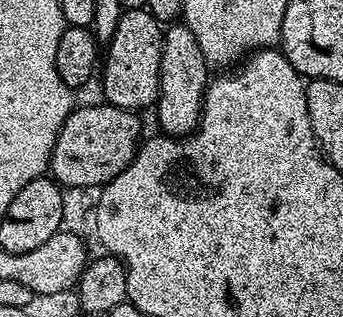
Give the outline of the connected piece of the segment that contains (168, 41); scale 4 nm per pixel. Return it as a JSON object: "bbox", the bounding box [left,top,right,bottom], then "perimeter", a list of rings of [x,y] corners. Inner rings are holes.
{"bbox":[154,21,210,137],"perimeter":[[[177,21],[164,31],[162,41],[162,69],[160,70],[160,95],[156,98],[154,112],[160,122],[159,130],[173,137],[192,134],[200,124],[200,110],[204,107],[204,91],[210,82],[210,65],[204,60],[198,37],[190,33],[183,21]]]}

